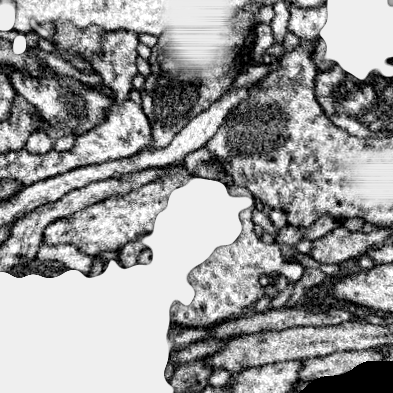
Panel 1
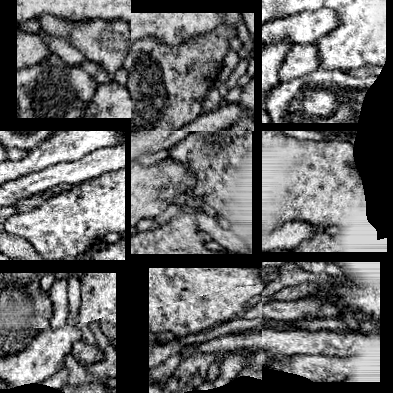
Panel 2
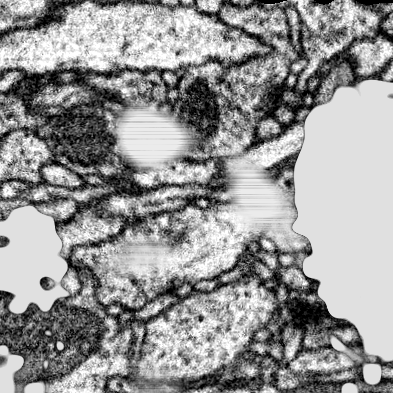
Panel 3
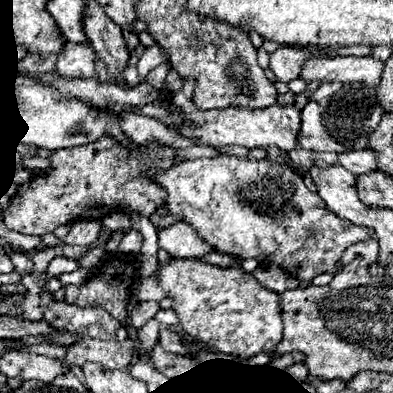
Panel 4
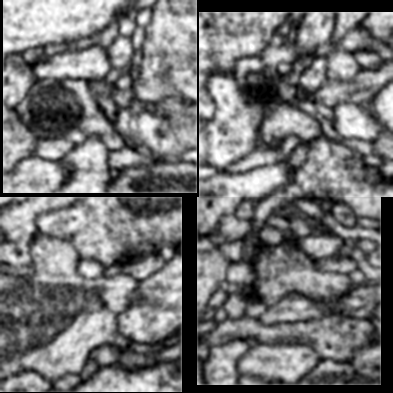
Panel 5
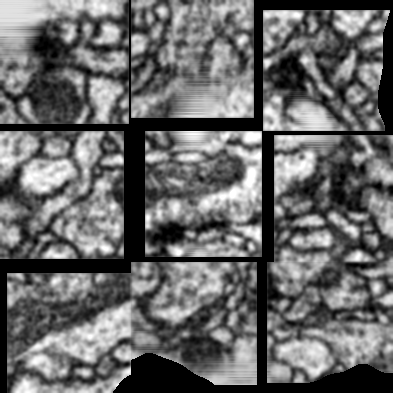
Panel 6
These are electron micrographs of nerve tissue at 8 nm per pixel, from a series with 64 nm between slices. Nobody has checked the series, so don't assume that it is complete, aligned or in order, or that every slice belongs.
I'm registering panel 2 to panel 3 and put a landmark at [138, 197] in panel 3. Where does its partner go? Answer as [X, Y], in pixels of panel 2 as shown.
[70, 164]

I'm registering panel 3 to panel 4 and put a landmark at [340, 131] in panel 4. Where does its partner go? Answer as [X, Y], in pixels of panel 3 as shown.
[89, 153]

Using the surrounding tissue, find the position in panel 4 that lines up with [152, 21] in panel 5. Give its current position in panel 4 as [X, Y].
[244, 38]

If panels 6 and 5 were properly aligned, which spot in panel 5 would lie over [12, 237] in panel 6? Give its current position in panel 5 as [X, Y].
[5, 236]

